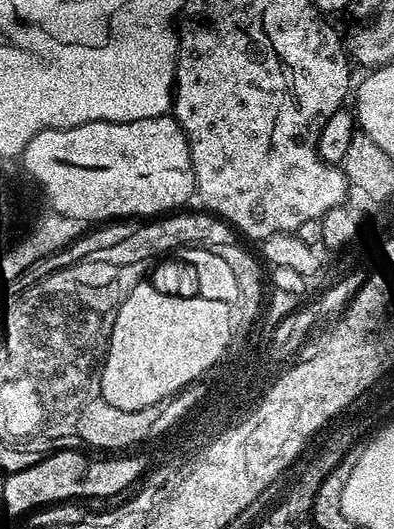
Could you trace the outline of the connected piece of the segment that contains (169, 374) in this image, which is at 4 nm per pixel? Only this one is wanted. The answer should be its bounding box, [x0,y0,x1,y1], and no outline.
[100,281,228,410]

